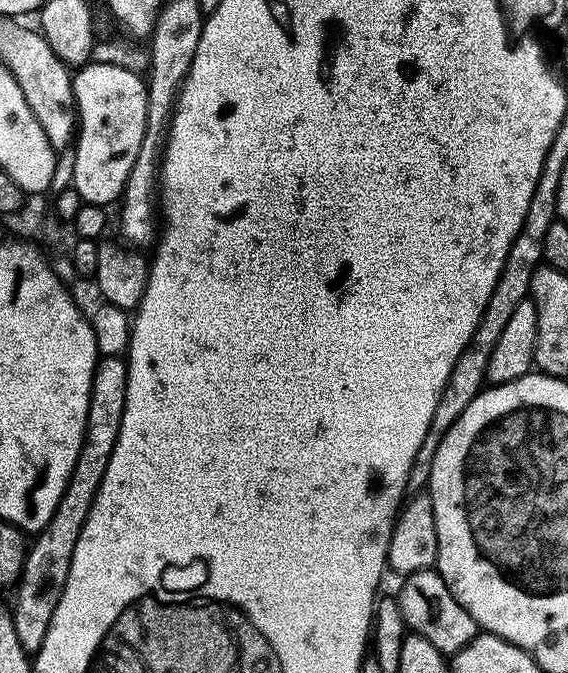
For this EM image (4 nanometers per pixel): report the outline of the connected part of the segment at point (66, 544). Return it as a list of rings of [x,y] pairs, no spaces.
[[[105,355],[97,364],[96,373],[92,379],[90,414],[78,466],[74,466],[74,474],[66,486],[66,494],[62,494],[62,502],[58,502],[58,510],[54,510],[54,518],[50,518],[44,532],[37,537],[38,542],[33,543],[24,565],[24,574],[18,585],[20,593],[16,596],[14,619],[18,638],[29,653],[39,653],[46,642],[46,634],[50,634],[54,616],[62,602],[62,594],[70,578],[74,550],[77,549],[78,540],[90,518],[90,510],[98,498],[102,478],[106,478],[106,472],[110,470],[110,460],[118,446],[118,438],[122,434],[127,393],[127,359],[120,357],[119,360],[116,356]]]

